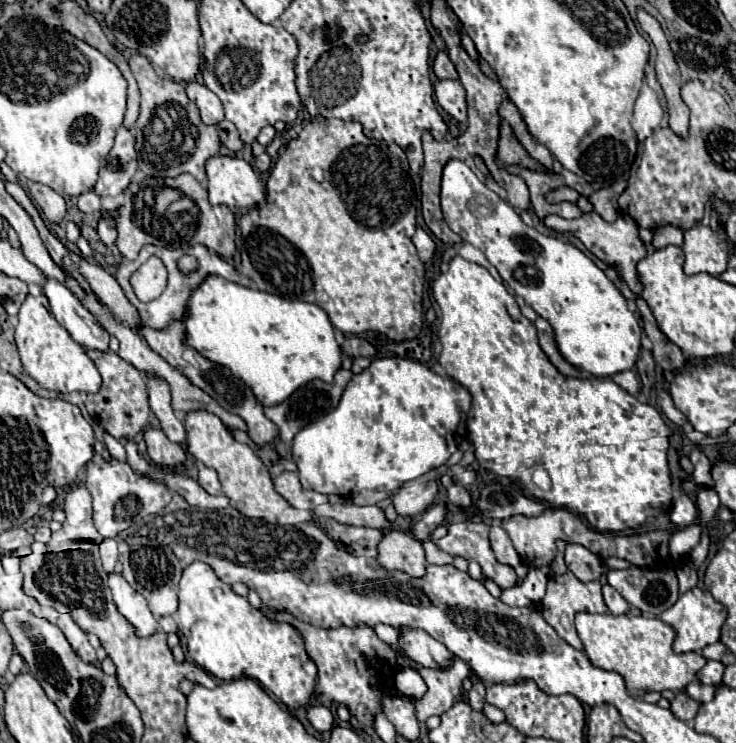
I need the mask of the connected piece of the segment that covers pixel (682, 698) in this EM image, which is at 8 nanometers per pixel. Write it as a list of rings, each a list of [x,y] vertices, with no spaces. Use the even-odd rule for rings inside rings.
[[[677,692],[671,700],[671,712],[683,722],[691,722],[697,716],[699,706],[701,704],[697,700],[691,700],[691,696],[687,696],[685,692]]]

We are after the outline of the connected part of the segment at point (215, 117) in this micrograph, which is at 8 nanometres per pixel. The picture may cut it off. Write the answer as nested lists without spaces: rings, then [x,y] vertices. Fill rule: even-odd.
[[[191,80],[187,84],[187,96],[197,104],[197,108],[201,110],[201,120],[205,124],[219,124],[225,116],[223,116],[223,106],[221,100],[205,86],[199,84],[195,80]]]

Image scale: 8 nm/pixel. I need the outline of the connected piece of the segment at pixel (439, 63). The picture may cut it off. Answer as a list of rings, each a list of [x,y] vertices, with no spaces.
[[[439,52],[433,64],[433,72],[437,74],[437,78],[441,80],[459,80],[459,74],[455,72],[455,66],[451,64],[451,60],[447,58],[447,54]]]

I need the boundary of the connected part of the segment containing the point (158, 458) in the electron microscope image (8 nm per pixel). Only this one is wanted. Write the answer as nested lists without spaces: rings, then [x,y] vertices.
[[[155,428],[145,430],[145,442],[147,442],[147,454],[155,466],[161,466],[165,470],[183,468],[185,462],[183,446],[167,440],[167,436],[163,436],[163,430],[155,430]]]

